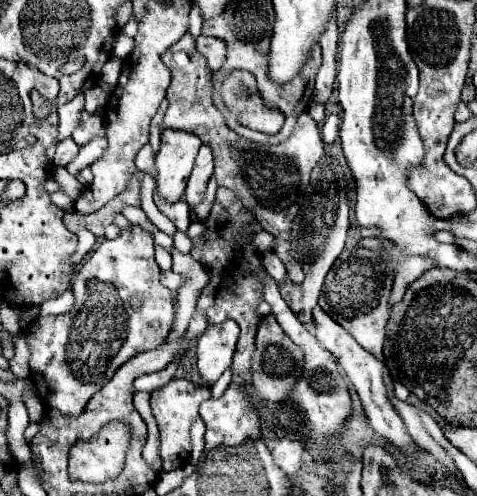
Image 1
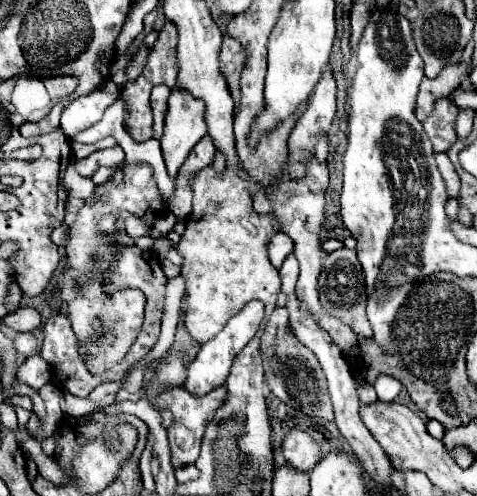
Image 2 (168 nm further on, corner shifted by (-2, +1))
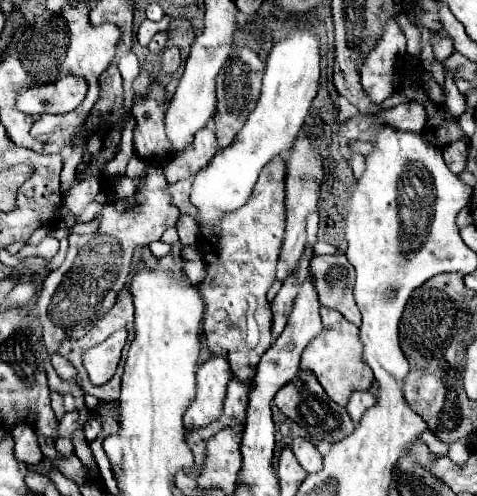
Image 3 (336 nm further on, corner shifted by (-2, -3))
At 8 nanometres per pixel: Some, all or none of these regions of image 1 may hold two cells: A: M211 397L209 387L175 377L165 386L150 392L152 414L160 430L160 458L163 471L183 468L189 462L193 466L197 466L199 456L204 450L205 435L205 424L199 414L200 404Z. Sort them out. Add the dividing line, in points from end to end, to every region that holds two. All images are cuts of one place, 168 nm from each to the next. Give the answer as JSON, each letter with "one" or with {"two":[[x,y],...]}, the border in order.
{"A":{"two":[[199,416],[190,427],[192,443],[190,461]]}}

